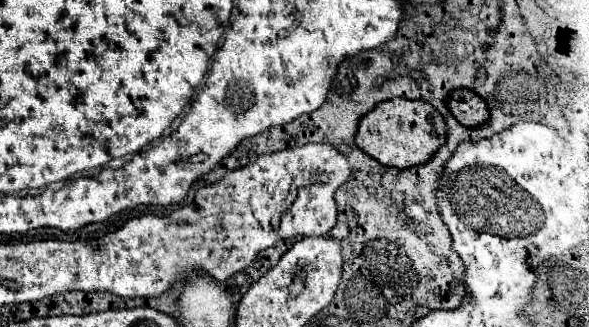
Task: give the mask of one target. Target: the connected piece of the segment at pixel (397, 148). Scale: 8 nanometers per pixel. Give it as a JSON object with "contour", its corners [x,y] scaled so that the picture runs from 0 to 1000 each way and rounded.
{"contour":[[[662,303],[642,315],[628,346],[611,364],[604,407],[604,443],[645,492],[649,505],[693,517],[703,505],[727,498],[737,468],[757,437],[757,370],[750,352],[723,309],[693,309],[693,303]]]}

